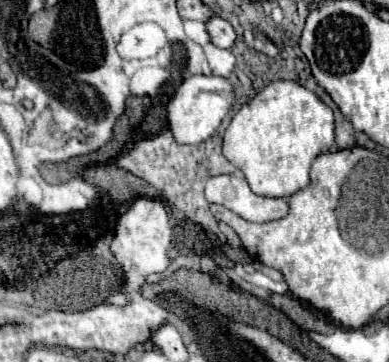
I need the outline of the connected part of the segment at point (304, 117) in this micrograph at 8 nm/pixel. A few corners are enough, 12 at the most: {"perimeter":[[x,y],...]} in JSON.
{"perimeter":[[273,81],[223,135],[265,197],[309,183],[335,119],[297,81]]}

